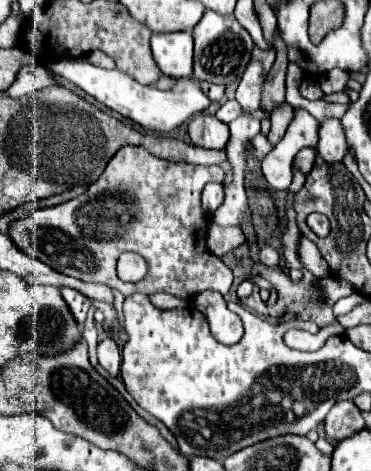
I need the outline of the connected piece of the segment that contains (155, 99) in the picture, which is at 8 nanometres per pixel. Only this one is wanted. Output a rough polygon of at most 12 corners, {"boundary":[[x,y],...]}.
{"boundary":[[86,58],[50,70],[104,106],[160,134],[212,100],[190,78],[172,90],[138,84]]}

